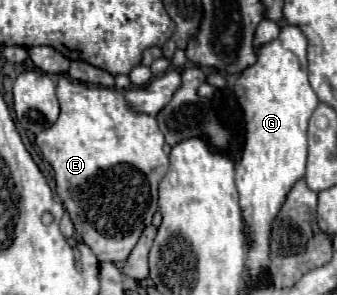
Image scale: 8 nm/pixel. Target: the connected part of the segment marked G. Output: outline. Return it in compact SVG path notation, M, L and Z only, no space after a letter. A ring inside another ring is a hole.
M285 25L275 41L259 47L257 63L237 77L235 95L245 121L245 147L241 161L235 167L241 215L251 241L245 271L251 279L257 279L269 267L273 221L285 203L289 189L305 175L307 121L319 105L319 99L309 85L305 35L297 27Z

